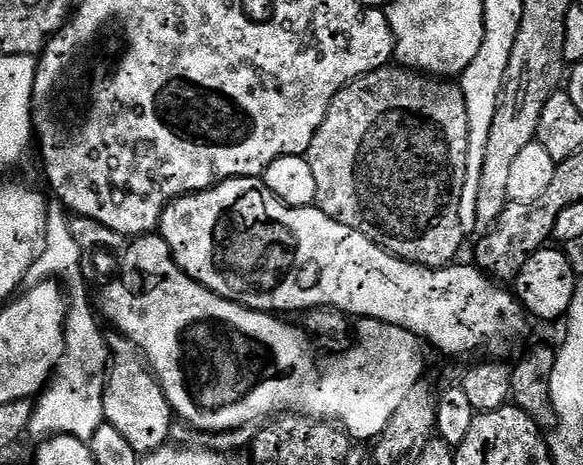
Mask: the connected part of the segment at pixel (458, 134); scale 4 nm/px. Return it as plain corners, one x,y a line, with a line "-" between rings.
401,66
377,68
359,80
353,80
341,88
331,102
324,122
320,122
320,130
312,138
312,146
308,146
305,155
308,166
312,166
312,174
316,177
316,198
314,204
321,212
328,214
340,226
348,226
360,234
364,234
372,242
376,242
386,252
399,256
409,264
419,264
425,268
445,268
459,259
458,251
462,248
464,233
460,226
460,194
464,190
464,174
468,162
468,106
464,102
464,94
457,83
446,78
431,78
429,75
416,72

